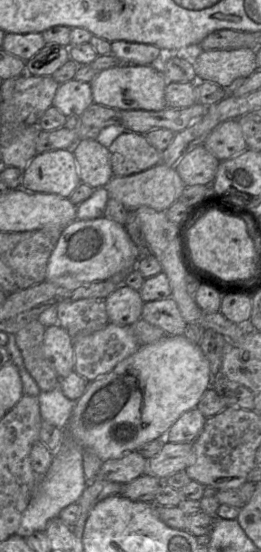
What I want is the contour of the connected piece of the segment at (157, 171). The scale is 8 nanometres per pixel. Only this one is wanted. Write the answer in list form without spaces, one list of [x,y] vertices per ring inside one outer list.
[[[162,162],[130,176],[119,177],[114,175],[106,185],[109,197],[121,203],[129,212],[135,212],[143,206],[166,212],[170,206],[180,199],[186,187],[175,167],[167,166]]]

